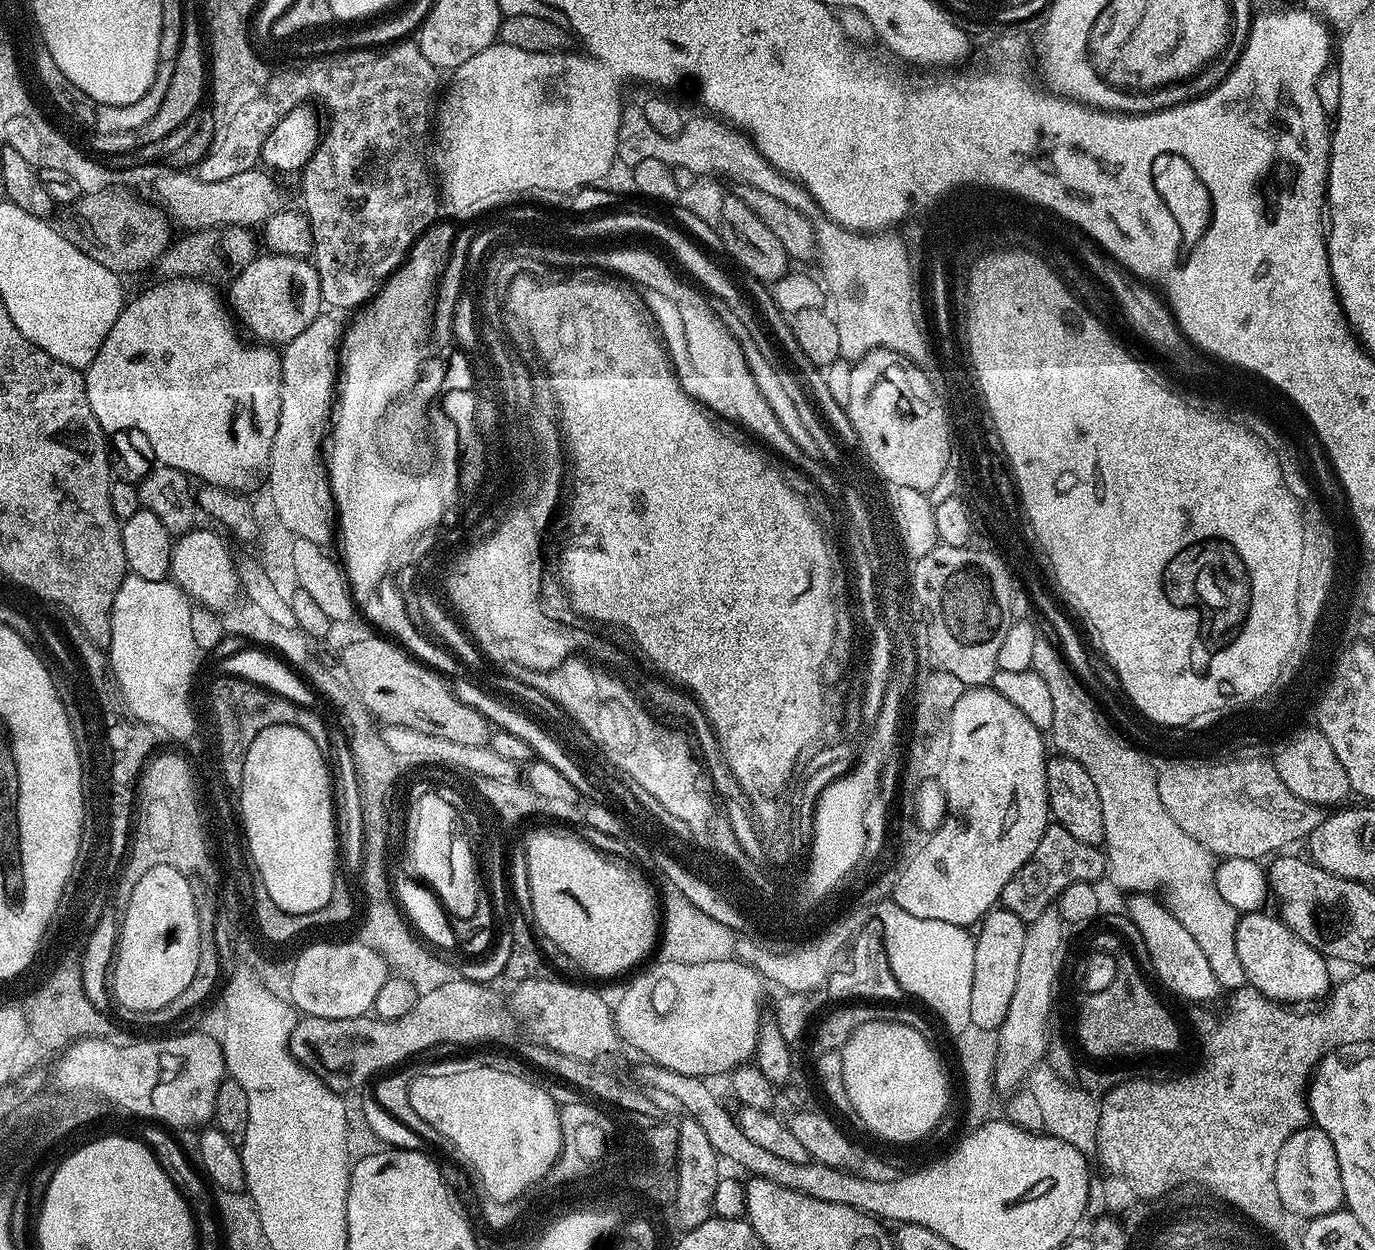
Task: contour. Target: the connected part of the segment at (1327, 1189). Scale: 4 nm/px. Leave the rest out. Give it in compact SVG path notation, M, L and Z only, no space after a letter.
M1305 1126L1291 1135L1279 1151L1275 1162L1275 1185L1279 1201L1293 1215L1316 1214L1344 1204L1344 1187L1337 1152L1330 1138L1320 1128Z

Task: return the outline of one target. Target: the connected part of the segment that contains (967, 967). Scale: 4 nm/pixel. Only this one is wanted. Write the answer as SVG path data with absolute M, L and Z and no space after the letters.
M915 918L912 920L912 940L908 940L908 948L912 948L912 952L896 956L896 968L900 968L897 981L904 980L902 984L908 984L904 992L909 997L917 996L929 1008L927 1011L944 1023L952 1038L972 1026L970 994L974 986L975 945L973 933L967 927L930 918Z

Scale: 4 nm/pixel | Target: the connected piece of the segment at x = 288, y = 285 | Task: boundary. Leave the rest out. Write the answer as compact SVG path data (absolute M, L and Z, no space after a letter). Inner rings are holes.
M275 254L257 255L231 281L231 305L235 311L248 319L248 324L264 342L280 340L287 342L298 338L310 322L322 311L320 277L315 267L307 259L298 256ZM272 339L272 340L268 340Z

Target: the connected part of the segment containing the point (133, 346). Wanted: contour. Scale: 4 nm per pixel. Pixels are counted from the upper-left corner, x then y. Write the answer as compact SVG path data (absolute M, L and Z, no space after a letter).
M168 278L165 284L156 284L153 288L145 290L141 296L136 296L127 301L118 314L117 321L111 327L101 349L84 372L86 382L86 394L90 398L90 410L94 410L94 418L98 418L100 427L105 433L131 432L139 434L146 441L151 455L163 467L173 468L184 473L189 478L204 480L205 485L217 490L223 490L228 494L241 494L240 492L252 492L256 487L263 485L266 480L268 463L270 462L270 450L274 446L274 434L278 434L280 425L280 357L272 346L263 343L243 344L236 333L236 324L232 321L233 313L229 305L220 301L220 296L211 288L209 281L204 278Z

